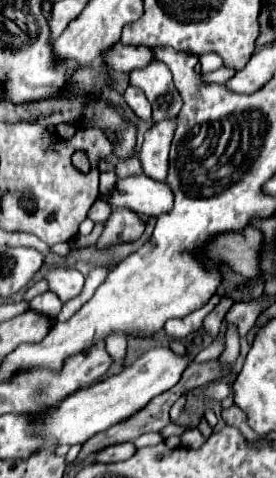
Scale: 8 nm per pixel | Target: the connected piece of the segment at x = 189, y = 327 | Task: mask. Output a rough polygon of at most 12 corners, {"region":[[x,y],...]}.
{"region":[[215,294],[203,308],[173,318],[165,334],[183,340],[203,326],[203,318],[219,304]]}

